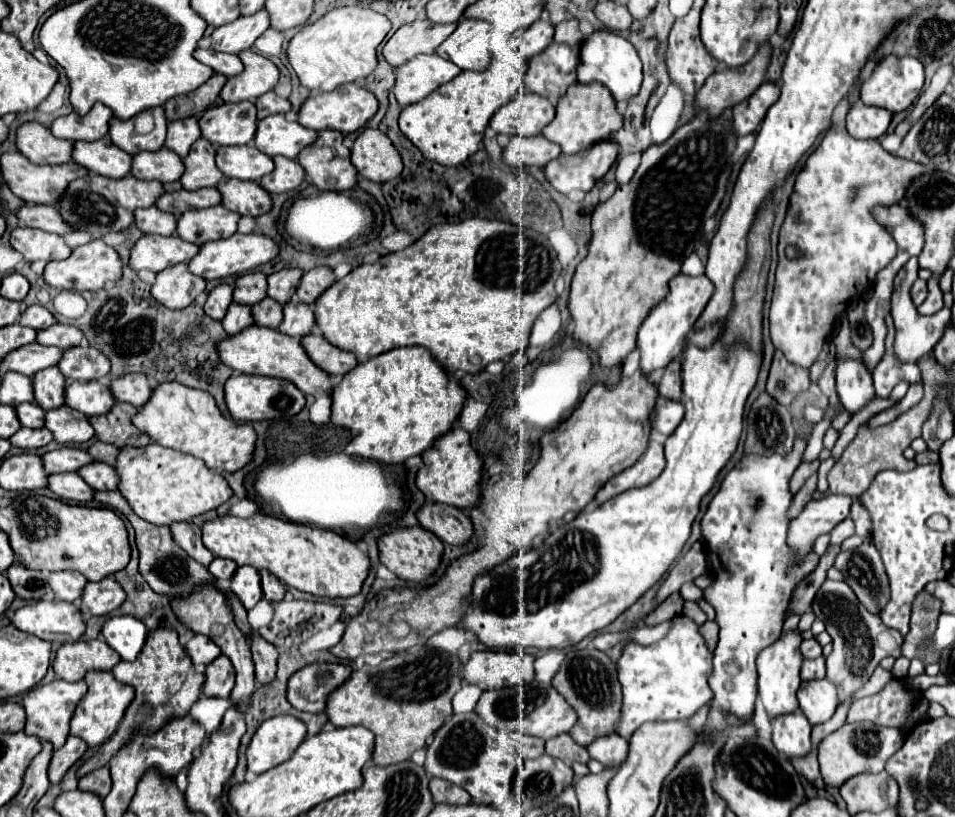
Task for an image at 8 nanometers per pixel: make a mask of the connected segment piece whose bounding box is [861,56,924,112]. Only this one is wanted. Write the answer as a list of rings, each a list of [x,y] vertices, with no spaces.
[[[887,56],[875,66],[873,74],[863,82],[861,100],[871,106],[887,108],[889,112],[901,112],[910,108],[920,94],[921,86],[924,86],[924,82],[917,82],[917,88],[913,88],[913,94],[909,94],[901,74],[901,58]]]

